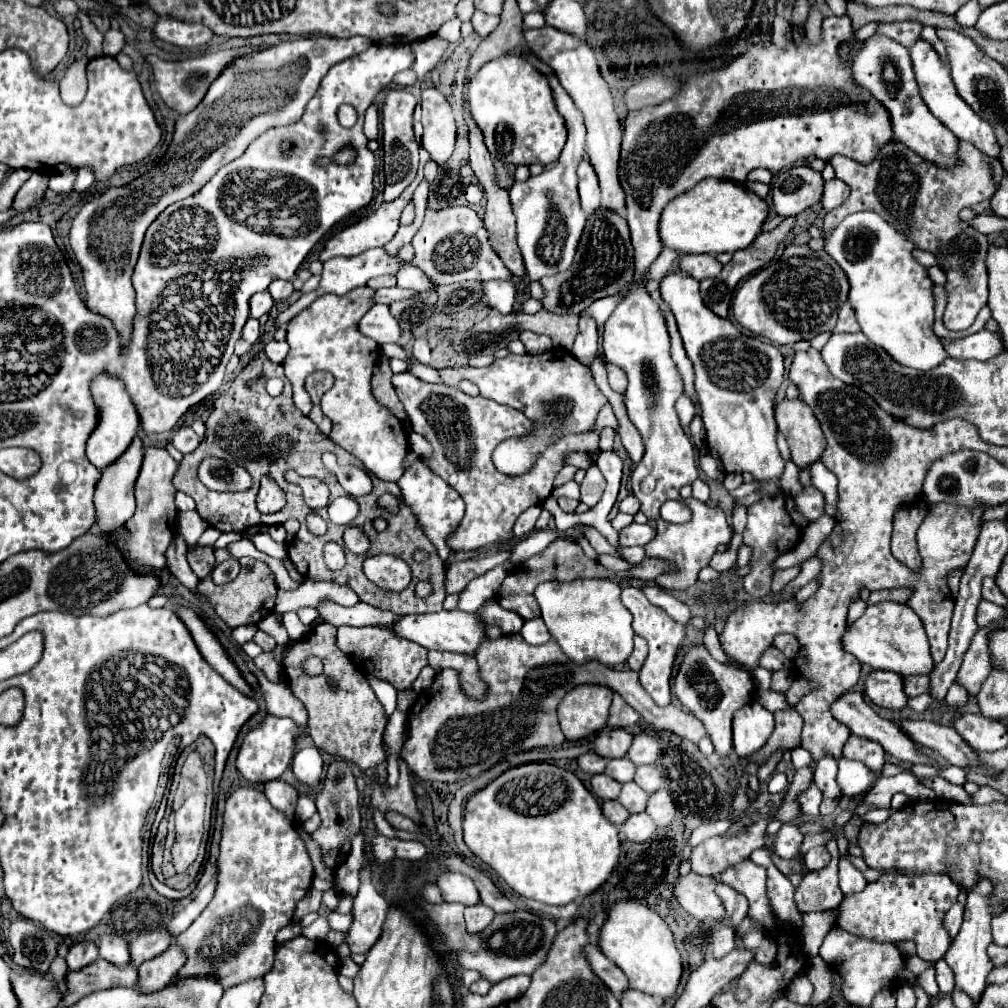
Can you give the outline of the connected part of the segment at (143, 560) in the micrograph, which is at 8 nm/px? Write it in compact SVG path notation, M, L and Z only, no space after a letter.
M151 446L145 450L143 464L135 482L135 498L137 498L137 512L135 516L125 524L127 530L127 552L131 560L137 560L139 564L151 566L155 570L161 570L165 566L165 550L175 536L175 516L177 508L173 504L175 488L171 484L171 478L177 470L177 462L169 456L165 448Z

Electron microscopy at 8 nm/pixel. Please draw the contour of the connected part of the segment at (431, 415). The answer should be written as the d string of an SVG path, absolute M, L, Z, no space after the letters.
M409 372L395 374L393 384L401 404L405 406L413 430L421 434L433 448L433 454L429 458L423 456L421 460L431 468L431 472L435 472L451 488L455 488L467 504L467 512L459 528L447 538L447 546L451 548L451 552L479 550L491 544L509 542L513 538L513 524L519 514L523 514L531 506L543 504L549 498L555 476L565 466L567 456L573 452L599 452L597 432L569 434L561 438L555 446L549 446L531 472L523 476L505 476L495 470L491 454L501 440L521 436L531 430L531 420L527 420L519 410L511 406L501 406L481 396L471 398L465 392L445 384L423 382Z

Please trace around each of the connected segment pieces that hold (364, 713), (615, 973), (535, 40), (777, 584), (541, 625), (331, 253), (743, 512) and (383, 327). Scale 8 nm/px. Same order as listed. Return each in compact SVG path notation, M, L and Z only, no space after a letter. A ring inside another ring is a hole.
M329 623L316 625L305 638L299 642L299 646L289 646L283 670L289 682L289 688L293 694L305 704L309 712L309 734L315 742L315 746L331 756L345 758L359 766L359 770L375 768L381 762L385 762L385 750L381 744L381 734L387 724L385 710L381 702L375 698L373 690L367 686L367 680L343 652L339 652L336 645L337 628ZM309 656L319 656L325 664L323 674L309 676L303 670L303 660ZM327 678L333 678L339 686L337 692L333 692L327 684Z
M587 944L583 948L583 956L587 956L587 962L591 964L595 976L599 976L599 980L603 980L603 984L607 984L615 996L621 996L621 992L629 988L627 976L611 960L607 960L595 944Z
M539 28L539 30L525 30L525 44L539 60L549 64L559 78L561 86L567 90L567 94L573 98L575 106L583 112L585 126L587 126L587 142L585 150L591 160L591 166L595 168L595 174L599 178L601 186L601 206L611 212L625 210L625 192L619 184L619 150L621 150L621 124L613 108L613 98L607 88L607 82L601 78L595 54L589 46L589 42L577 36L567 36L555 28Z
M793 566L793 568L787 568L787 570L775 570L775 576L773 576L773 586L771 590L777 594L779 590L783 590L797 574L799 574L799 566Z
M535 618L535 620L527 620L521 628L521 636L527 644L533 644L533 646L539 646L539 644L545 644L551 636L549 636L549 630L545 628L545 622L543 618Z
M420 147L419 156L419 169L416 178L413 180L413 184L411 184L397 200L393 200L393 202L383 202L381 208L379 208L375 214L369 214L369 216L363 218L361 222L357 222L357 224L353 224L353 226L347 226L347 228L343 228L341 232L337 232L335 236L331 236L331 238L325 242L323 252L319 254L319 260L321 262L338 256L356 256L369 250L369 248L373 248L373 246L385 246L385 244L395 236L395 232L397 232L397 228L399 228L399 216L401 216L403 208L409 204L409 200L413 198L413 190L415 190L423 180L423 168L425 163L430 159L430 154L423 147Z
M737 500L733 502L733 511L732 511L732 529L733 532L741 534L743 528L747 524L747 506L743 504L737 504Z
M375 304L361 318L359 332L363 332L363 336L373 338L377 344L385 344L385 342L397 342L401 328L399 328L397 320L389 314L389 306Z

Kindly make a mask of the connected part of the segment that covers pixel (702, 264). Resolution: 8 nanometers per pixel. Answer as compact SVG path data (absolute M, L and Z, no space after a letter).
M685 254L679 258L679 268L699 282L721 272L721 264L711 254Z

